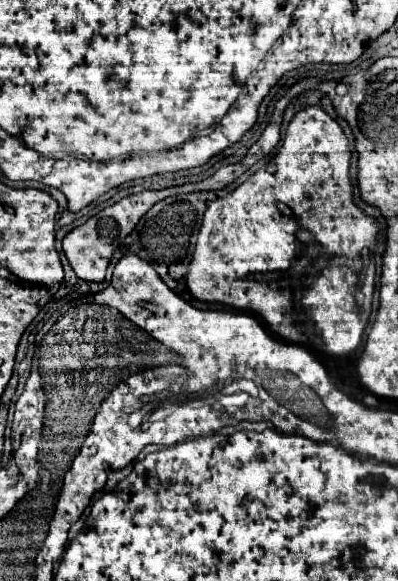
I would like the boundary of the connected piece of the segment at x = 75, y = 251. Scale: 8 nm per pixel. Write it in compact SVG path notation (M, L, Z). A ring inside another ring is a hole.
M173 187L161 189L161 191L141 191L129 197L123 197L121 201L117 201L115 205L103 209L101 213L93 215L91 219L87 219L81 227L75 227L71 233L65 235L63 239L63 251L67 255L69 265L73 267L73 271L77 273L79 279L85 281L105 281L105 271L109 265L111 255L115 253L115 249L123 243L123 239L135 229L135 225L139 223L139 219L161 199L175 195Z

